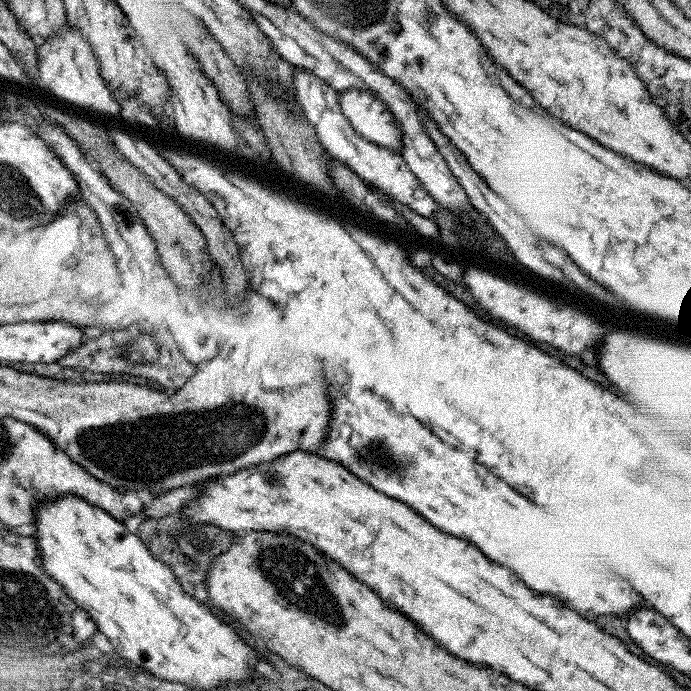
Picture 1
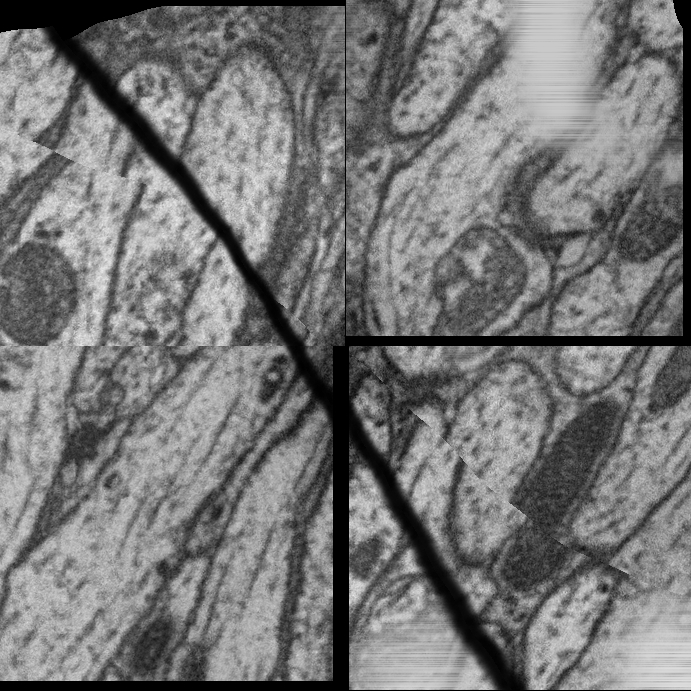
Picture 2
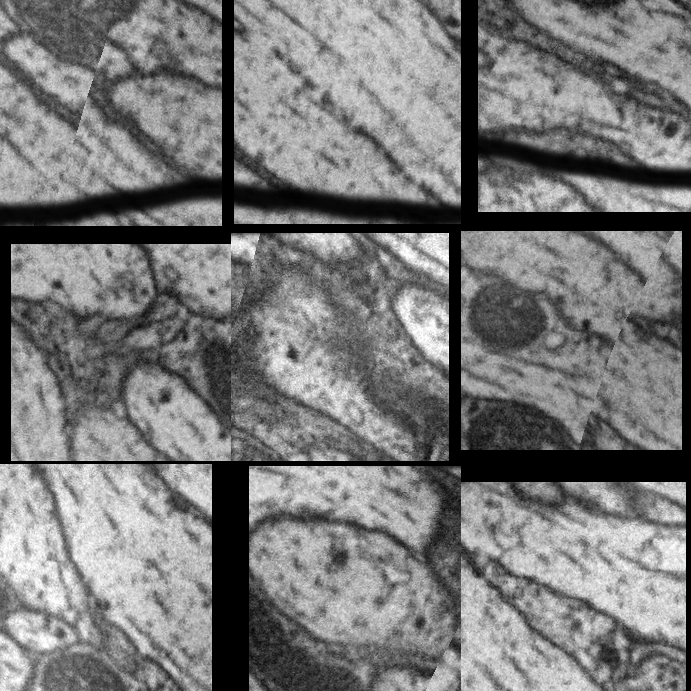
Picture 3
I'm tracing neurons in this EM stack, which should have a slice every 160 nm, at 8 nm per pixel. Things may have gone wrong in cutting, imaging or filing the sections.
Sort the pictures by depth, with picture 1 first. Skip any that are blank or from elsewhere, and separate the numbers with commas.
1, 3, 2

